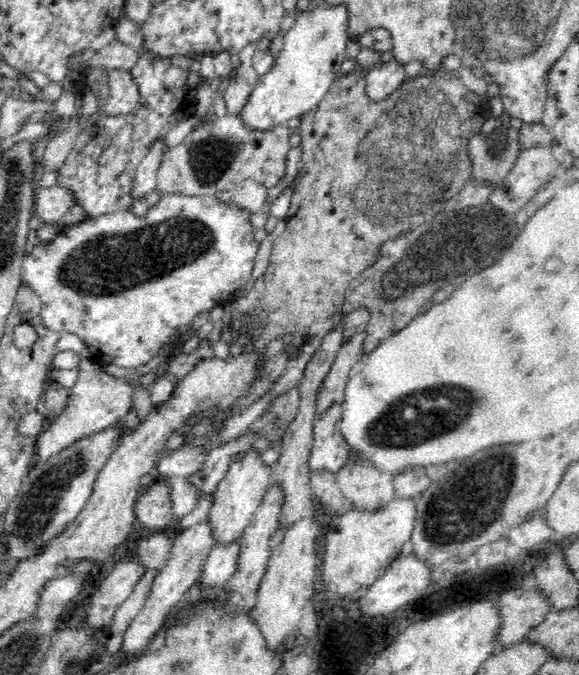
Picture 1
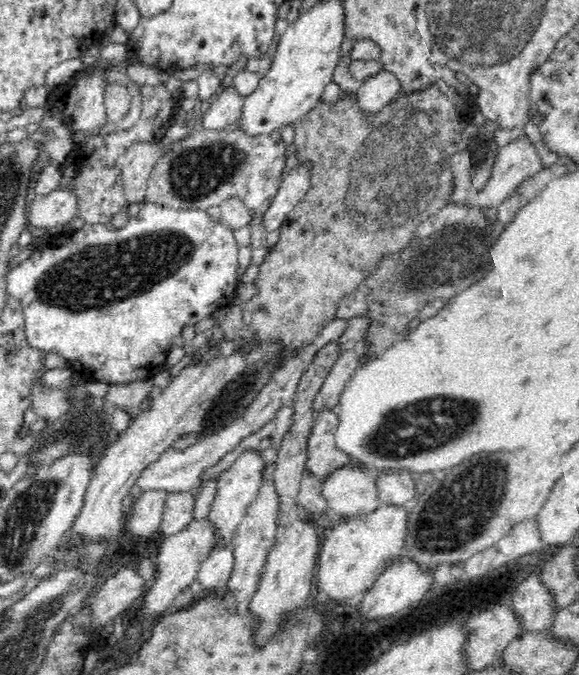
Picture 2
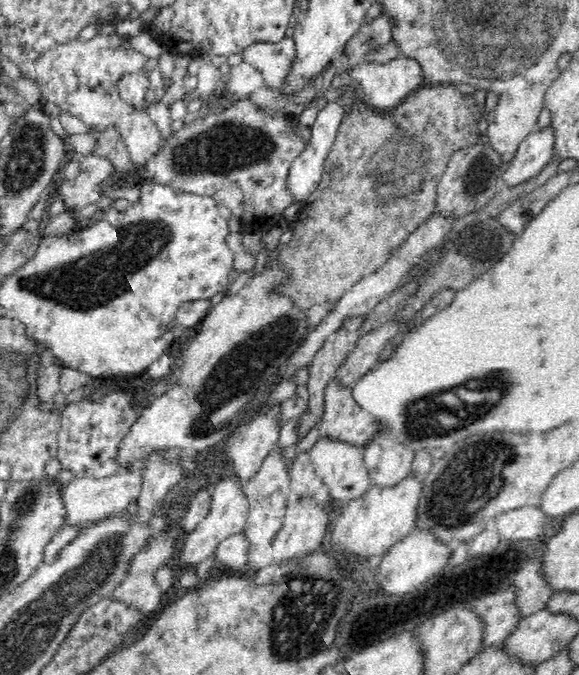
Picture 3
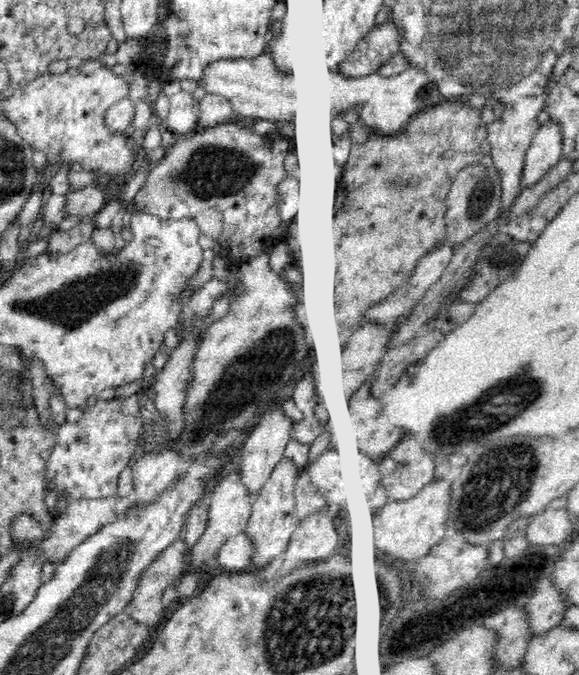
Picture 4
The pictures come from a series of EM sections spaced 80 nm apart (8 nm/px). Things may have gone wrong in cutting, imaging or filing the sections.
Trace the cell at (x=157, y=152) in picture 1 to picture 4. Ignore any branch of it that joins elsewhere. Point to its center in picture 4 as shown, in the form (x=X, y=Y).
(x=64, y=115)

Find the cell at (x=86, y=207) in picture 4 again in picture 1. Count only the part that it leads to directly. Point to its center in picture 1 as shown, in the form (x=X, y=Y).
(x=51, y=204)

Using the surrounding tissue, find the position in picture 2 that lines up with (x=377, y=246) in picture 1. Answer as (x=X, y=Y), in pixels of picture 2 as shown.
(x=363, y=259)

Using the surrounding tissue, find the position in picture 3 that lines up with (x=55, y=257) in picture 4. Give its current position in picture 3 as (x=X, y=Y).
(x=71, y=239)

